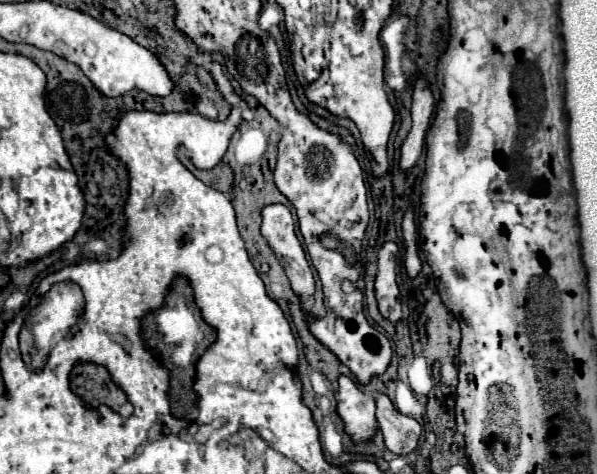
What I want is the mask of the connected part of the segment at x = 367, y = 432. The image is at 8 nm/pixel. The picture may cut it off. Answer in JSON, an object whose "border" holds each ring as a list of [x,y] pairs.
{"border":[[[339,376],[337,412],[345,424],[345,430],[355,442],[369,440],[377,432],[375,402],[365,396],[349,376]]]}

